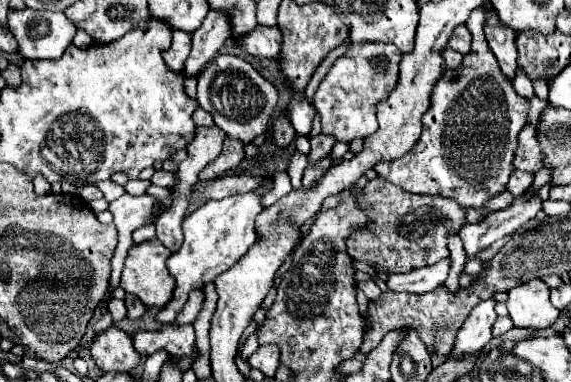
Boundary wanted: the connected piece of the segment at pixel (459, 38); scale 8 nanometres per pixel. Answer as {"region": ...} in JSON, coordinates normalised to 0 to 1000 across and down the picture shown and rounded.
{"region":[[[807,65],[807,71],[797,76],[786,123],[797,128],[797,134],[804,134],[804,139],[811,139],[811,144],[821,139],[821,128],[825,128],[825,86],[814,76],[814,65]]]}

